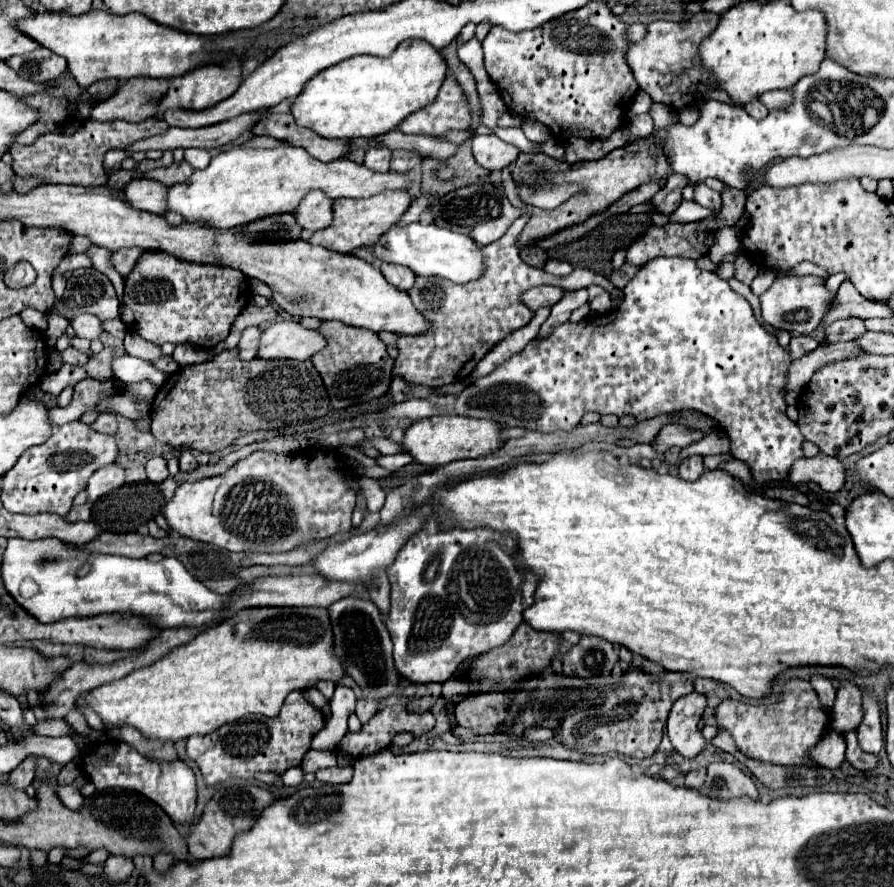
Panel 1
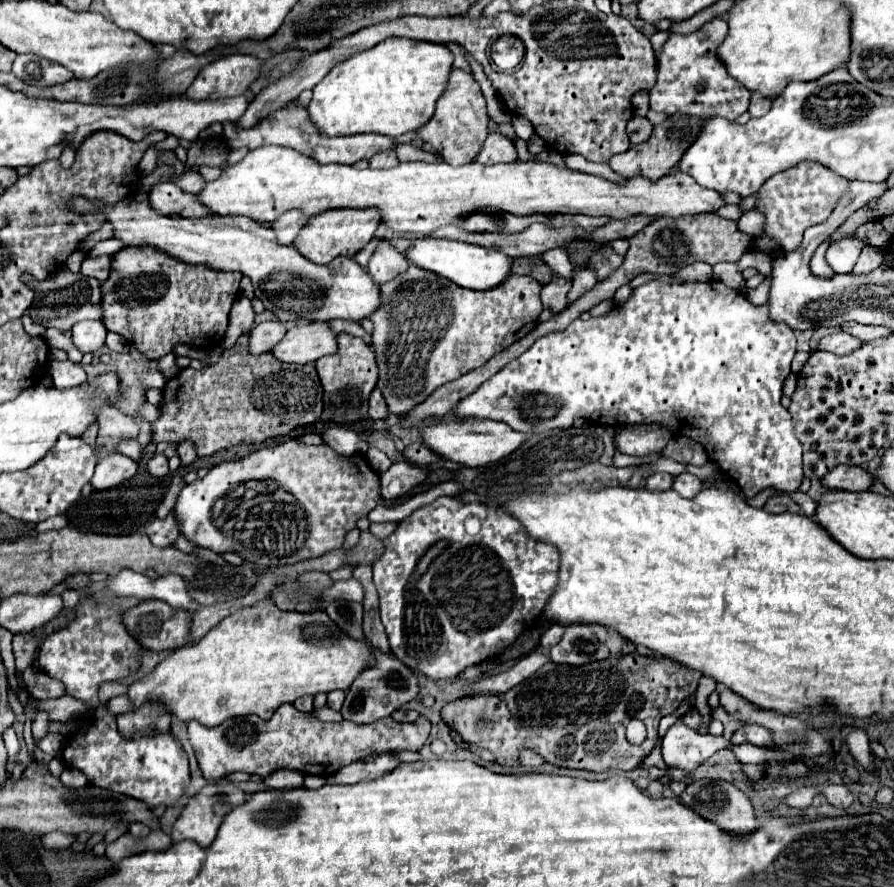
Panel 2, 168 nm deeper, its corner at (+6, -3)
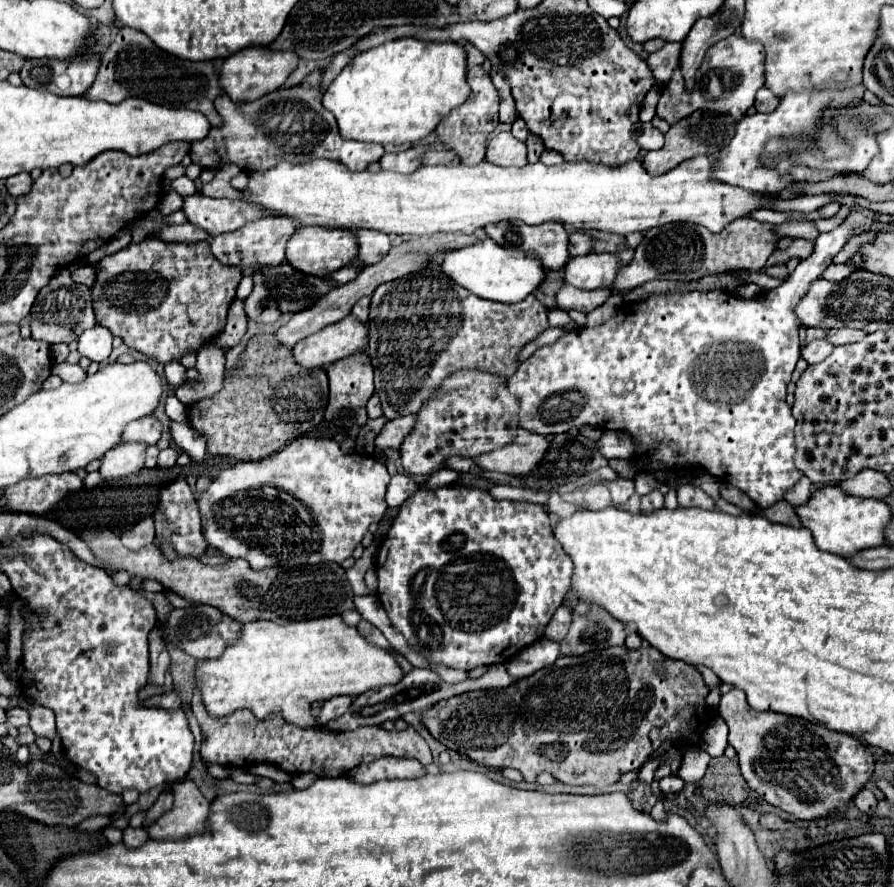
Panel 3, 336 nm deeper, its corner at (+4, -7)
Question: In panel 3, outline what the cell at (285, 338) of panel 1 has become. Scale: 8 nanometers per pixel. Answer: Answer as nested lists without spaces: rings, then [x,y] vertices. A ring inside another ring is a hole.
[[[347,315],[339,323],[333,323],[293,347],[293,357],[303,367],[315,369],[331,365],[343,357],[359,353],[367,347],[367,327],[355,317]]]

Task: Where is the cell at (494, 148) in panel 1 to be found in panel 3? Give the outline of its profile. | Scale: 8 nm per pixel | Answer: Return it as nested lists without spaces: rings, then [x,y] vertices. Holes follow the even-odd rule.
[[[499,133],[487,145],[487,161],[503,167],[527,165],[527,147],[511,133]]]

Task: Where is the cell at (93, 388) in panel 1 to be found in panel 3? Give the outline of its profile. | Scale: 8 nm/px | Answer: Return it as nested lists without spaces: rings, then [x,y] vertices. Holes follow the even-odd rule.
[[[149,415],[129,423],[129,427],[125,427],[123,441],[145,441],[149,445],[155,445],[161,439],[161,431],[163,431],[163,425],[159,423],[159,419]]]

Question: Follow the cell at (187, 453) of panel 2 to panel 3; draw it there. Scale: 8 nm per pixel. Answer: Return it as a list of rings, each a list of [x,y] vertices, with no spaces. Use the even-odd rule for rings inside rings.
[[[173,421],[171,423],[171,435],[173,435],[173,441],[177,443],[177,447],[183,449],[185,453],[189,453],[193,461],[201,461],[205,457],[207,441],[191,425],[187,425],[187,423],[175,423]]]

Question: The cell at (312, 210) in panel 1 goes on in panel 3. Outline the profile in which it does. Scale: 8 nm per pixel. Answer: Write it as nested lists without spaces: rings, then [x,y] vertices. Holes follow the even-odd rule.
[[[263,217],[251,223],[245,223],[237,231],[213,235],[209,245],[211,253],[223,265],[233,265],[243,271],[255,271],[259,267],[275,267],[285,261],[285,245],[295,233],[295,223],[289,217]]]

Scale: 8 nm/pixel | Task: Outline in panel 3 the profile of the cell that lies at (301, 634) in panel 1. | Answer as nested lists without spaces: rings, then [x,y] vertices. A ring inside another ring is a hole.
[[[321,617],[287,625],[273,621],[245,623],[237,645],[231,645],[219,659],[199,661],[193,677],[201,685],[203,703],[213,717],[249,709],[259,719],[283,713],[289,723],[297,723],[297,713],[311,705],[311,689],[347,689],[349,695],[357,697],[365,689],[399,683],[403,671],[389,651],[367,643],[357,627],[343,623],[341,617]]]

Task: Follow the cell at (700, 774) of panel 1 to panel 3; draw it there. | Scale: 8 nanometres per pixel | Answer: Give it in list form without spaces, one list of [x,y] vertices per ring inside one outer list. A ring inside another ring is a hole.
[[[667,775],[659,781],[659,787],[663,793],[679,793],[683,789],[683,785],[685,785],[685,781],[677,775]]]

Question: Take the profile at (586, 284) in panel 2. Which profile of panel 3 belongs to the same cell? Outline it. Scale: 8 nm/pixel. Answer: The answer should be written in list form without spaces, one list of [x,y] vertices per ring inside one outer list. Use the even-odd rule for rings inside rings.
[[[587,253],[583,257],[571,257],[565,265],[565,281],[583,289],[613,287],[613,281],[621,269],[615,253]]]

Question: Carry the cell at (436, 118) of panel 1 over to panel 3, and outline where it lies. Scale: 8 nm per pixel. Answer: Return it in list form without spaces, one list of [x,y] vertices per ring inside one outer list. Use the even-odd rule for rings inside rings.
[[[483,67],[469,69],[467,81],[473,87],[469,99],[461,107],[453,109],[445,119],[441,119],[435,133],[447,149],[457,151],[457,155],[463,159],[465,165],[475,165],[475,163],[481,163],[485,159],[485,141],[487,141],[489,133],[499,125],[501,97],[499,97],[495,85],[491,81],[491,75]]]

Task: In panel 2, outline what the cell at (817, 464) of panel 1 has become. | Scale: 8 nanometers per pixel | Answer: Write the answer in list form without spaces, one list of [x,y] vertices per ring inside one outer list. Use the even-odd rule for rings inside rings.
[[[837,465],[821,479],[821,485],[829,491],[865,491],[869,489],[871,481],[873,481],[873,475],[863,471],[861,467]]]

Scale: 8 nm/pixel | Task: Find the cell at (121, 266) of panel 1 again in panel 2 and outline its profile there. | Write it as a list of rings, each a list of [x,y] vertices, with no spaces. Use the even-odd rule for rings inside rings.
[[[101,255],[101,257],[87,257],[81,265],[81,273],[87,277],[95,277],[99,281],[105,281],[111,271],[111,255]]]

